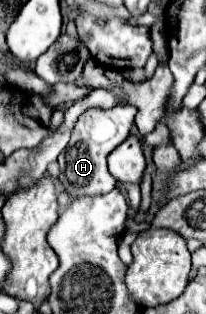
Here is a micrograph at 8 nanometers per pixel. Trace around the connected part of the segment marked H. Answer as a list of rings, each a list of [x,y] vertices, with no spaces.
[[[116,106],[114,110],[92,108],[80,116],[80,122],[72,130],[68,148],[58,156],[58,164],[60,164],[58,178],[72,198],[106,194],[116,188],[116,180],[108,172],[106,158],[114,148],[118,148],[130,136],[134,114],[136,114],[134,106]]]

